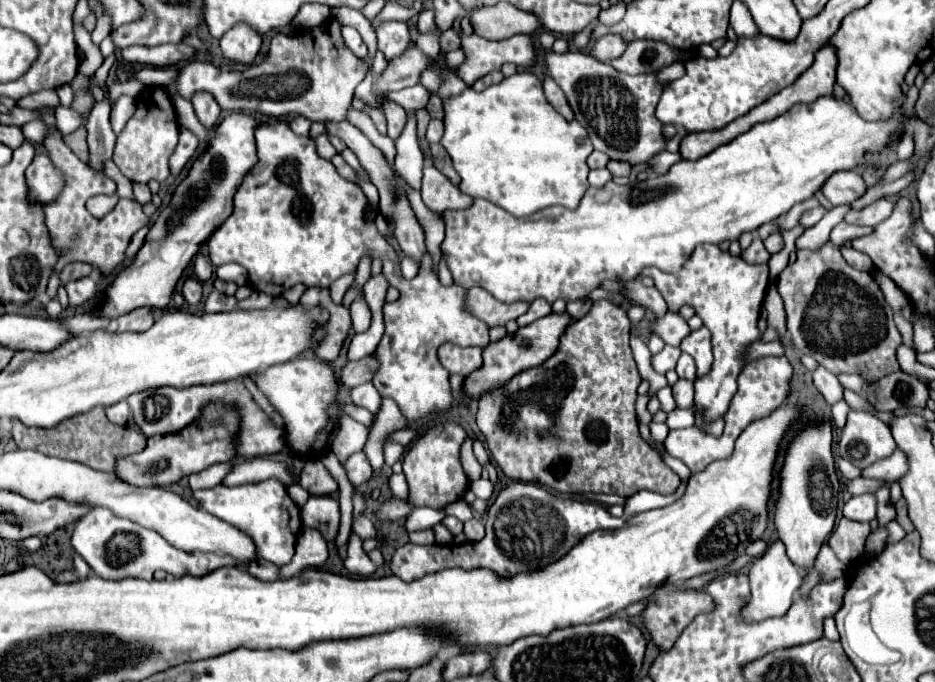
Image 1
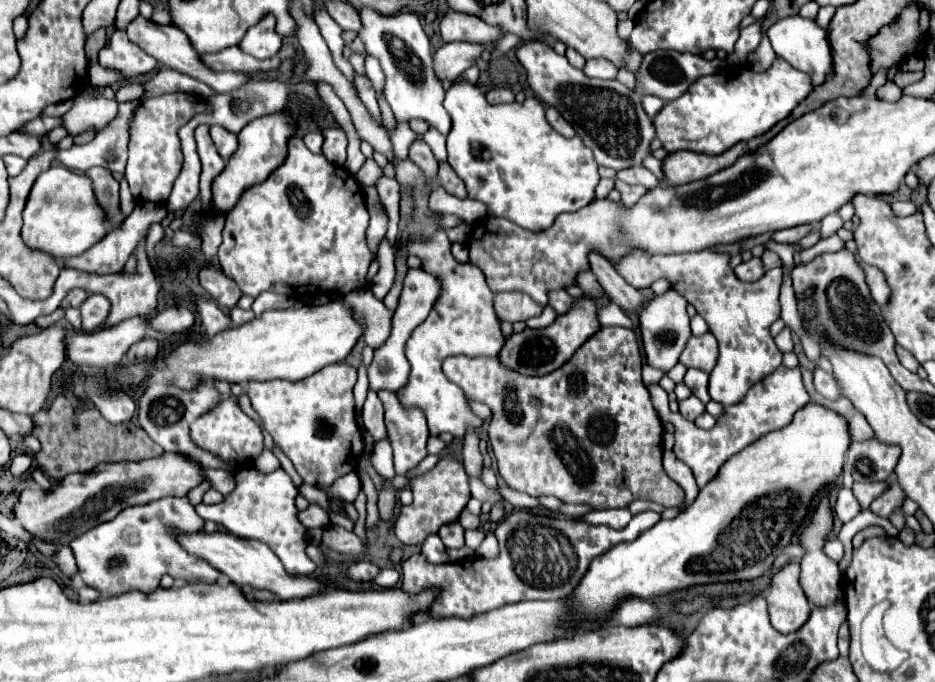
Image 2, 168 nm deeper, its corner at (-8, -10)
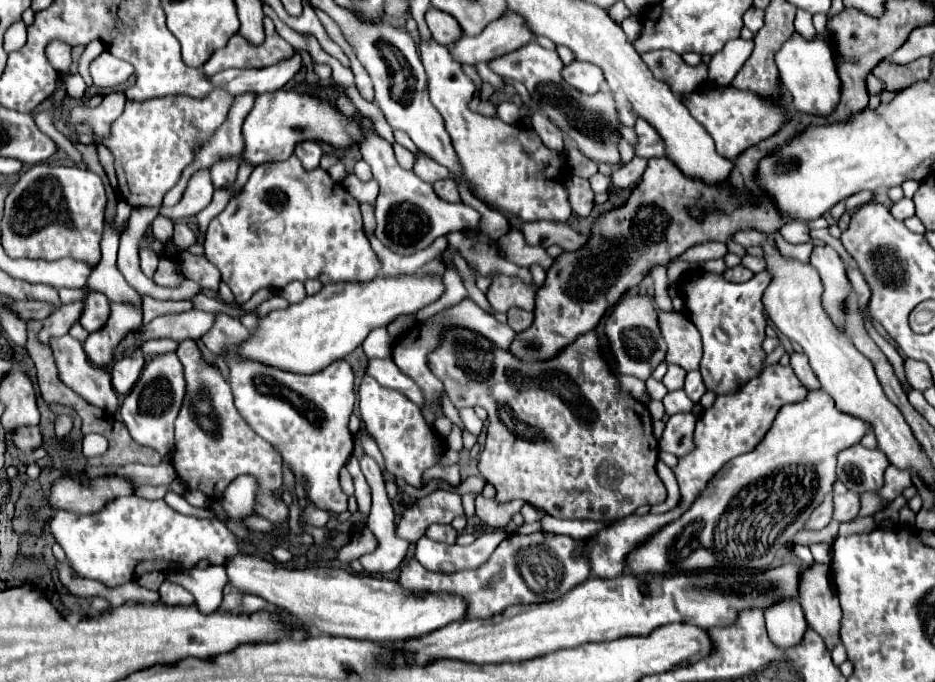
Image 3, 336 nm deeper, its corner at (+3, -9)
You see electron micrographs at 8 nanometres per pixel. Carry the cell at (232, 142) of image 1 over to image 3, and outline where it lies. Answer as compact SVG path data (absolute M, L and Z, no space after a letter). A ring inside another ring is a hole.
M273 91L255 97L255 105L243 123L245 155L243 161L251 165L261 165L269 161L285 161L293 155L293 149L301 141L321 141L331 145L335 151L351 149L365 139L365 133L377 135L371 119L357 111L357 121L345 117L337 105L323 97L297 93L297 91Z

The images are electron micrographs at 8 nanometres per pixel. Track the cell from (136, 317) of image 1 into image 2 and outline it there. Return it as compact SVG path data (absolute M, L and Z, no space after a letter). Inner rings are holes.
M144 338L144 340L140 340L140 344L130 346L126 358L130 362L134 358L144 358L144 356L154 356L154 354L158 354L158 342L152 338Z

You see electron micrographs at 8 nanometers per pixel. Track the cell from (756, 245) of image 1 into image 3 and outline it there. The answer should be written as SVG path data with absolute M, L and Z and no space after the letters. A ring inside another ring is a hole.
M737 265L737 267L733 267L733 269L727 269L727 271L723 273L723 277L725 277L727 281L733 281L733 283L743 283L743 281L749 281L749 279L753 277L753 273L751 273L749 269L745 269L743 265Z

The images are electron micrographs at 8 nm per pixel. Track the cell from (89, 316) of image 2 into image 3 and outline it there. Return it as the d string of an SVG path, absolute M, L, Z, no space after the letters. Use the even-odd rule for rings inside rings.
M89 293L85 297L85 309L79 323L89 333L95 333L97 329L101 329L101 325L105 325L105 321L109 319L109 313L111 313L109 299L103 293Z

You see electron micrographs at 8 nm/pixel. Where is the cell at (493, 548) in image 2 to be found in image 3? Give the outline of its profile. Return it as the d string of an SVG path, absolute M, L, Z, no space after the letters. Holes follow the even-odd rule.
M537 523L533 525L523 525L523 527L513 527L513 529L497 529L493 533L485 533L475 539L475 543L461 547L461 545L447 545L447 543L437 543L427 537L421 537L417 541L417 551L415 557L417 561L429 569L429 571L439 571L439 573L457 573L461 569L475 569L483 565L495 547L511 537L511 535L523 535L523 533L533 533L537 531Z

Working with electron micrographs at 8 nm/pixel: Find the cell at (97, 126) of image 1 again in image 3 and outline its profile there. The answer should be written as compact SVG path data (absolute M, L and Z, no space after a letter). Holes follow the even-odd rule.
M122 200L120 212L118 208L117 217L115 217L115 229L111 229L109 225L105 227L105 237L101 241L103 259L91 271L91 275L87 279L87 287L89 287L89 291L101 291L113 303L133 303L133 305L137 305L141 309L141 295L125 281L125 277L121 275L121 271L117 267L119 231L121 231L123 221L130 217L132 209L125 200Z

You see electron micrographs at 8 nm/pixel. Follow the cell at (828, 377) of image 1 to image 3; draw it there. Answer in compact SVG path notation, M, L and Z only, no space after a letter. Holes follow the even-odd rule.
M791 353L791 367L795 371L795 375L807 385L807 389L819 389L819 381L813 375L813 369L809 367L809 361L805 357L805 353Z

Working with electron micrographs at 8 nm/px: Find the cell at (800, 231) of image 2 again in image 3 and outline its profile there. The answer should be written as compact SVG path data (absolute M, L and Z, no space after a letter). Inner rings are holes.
M737 231L735 237L731 237L731 241L743 245L743 247L751 247L751 245L761 245L765 233L759 231Z

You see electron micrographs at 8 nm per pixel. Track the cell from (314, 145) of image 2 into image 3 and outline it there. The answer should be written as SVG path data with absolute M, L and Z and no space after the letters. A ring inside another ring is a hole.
M307 141L307 143L297 145L295 155L297 155L299 161L305 165L305 169L317 169L317 167L319 167L319 161L321 161L321 157L323 157L323 151L321 151L321 147L319 147L317 143Z

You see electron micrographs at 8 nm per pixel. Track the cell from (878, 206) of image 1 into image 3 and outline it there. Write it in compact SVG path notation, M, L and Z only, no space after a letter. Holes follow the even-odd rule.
M901 199L897 201L893 207L891 207L891 215L899 221L905 221L907 217L913 217L915 215L915 205L911 199Z

